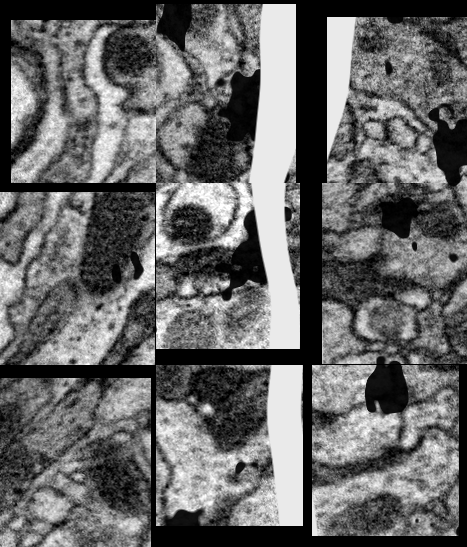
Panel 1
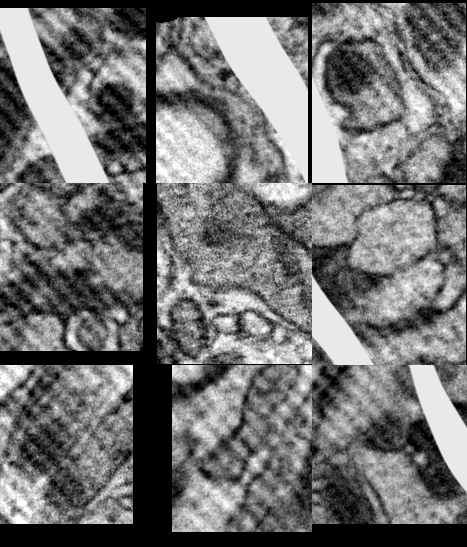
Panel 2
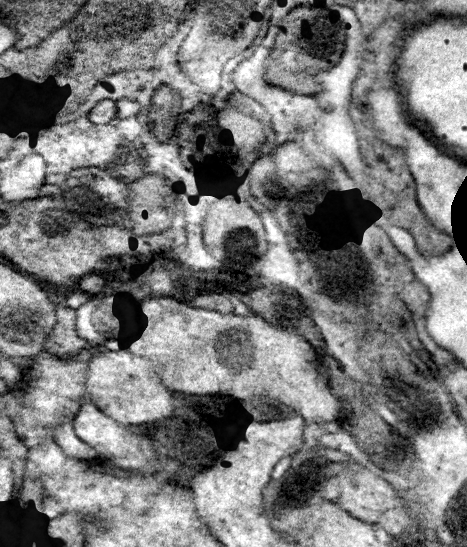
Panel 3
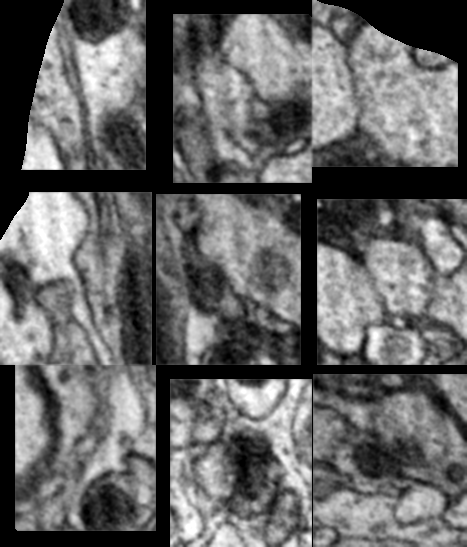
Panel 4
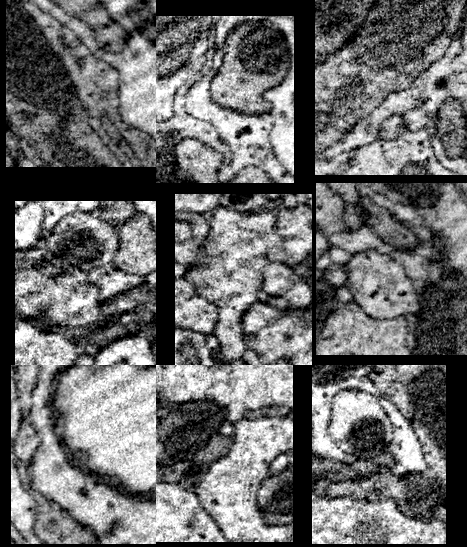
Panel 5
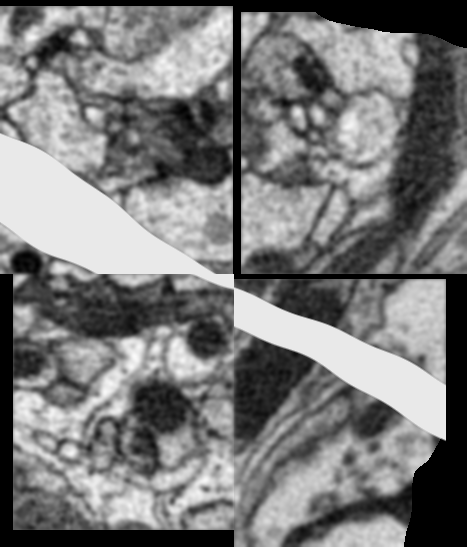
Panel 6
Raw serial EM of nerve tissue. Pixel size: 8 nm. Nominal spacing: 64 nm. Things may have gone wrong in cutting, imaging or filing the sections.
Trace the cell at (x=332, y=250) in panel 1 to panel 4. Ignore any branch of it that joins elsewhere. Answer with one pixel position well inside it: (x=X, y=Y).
(x=359, y=412)

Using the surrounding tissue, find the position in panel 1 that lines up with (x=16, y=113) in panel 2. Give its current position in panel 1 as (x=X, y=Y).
(x=129, y=243)

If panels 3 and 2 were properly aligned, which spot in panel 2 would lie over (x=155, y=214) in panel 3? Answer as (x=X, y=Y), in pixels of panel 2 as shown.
(x=42, y=229)

